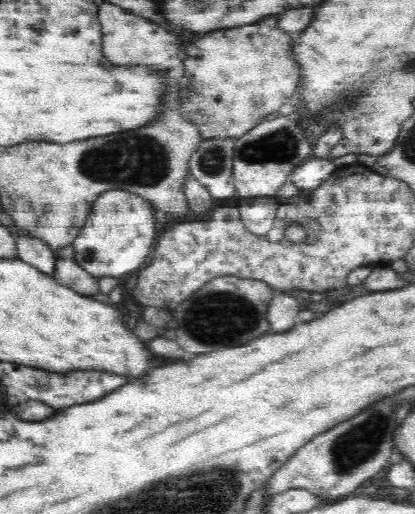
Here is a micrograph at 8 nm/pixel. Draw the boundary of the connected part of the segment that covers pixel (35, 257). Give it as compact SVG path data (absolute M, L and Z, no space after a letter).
M18 230L16 251L21 261L36 267L40 272L53 276L56 270L57 257L40 239L28 236Z

